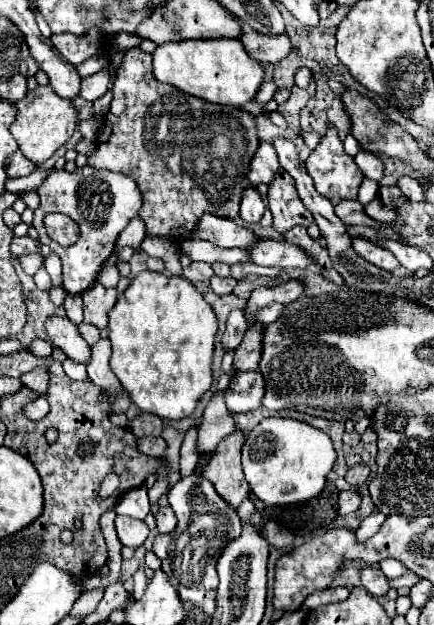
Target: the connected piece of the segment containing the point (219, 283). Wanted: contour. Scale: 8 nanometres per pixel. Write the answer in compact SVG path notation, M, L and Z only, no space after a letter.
M213 276L213 278L211 278L211 290L213 290L215 294L219 294L219 296L231 294L235 284L237 284L237 282L235 282L233 278L219 278L219 276Z

